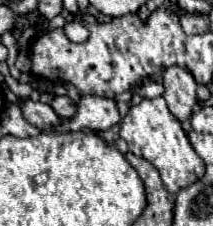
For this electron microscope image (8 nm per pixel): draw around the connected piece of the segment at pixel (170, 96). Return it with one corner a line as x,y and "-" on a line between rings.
167,67
163,73
163,99
169,105
169,111
179,119
189,119
193,105
197,105
195,79
183,67

